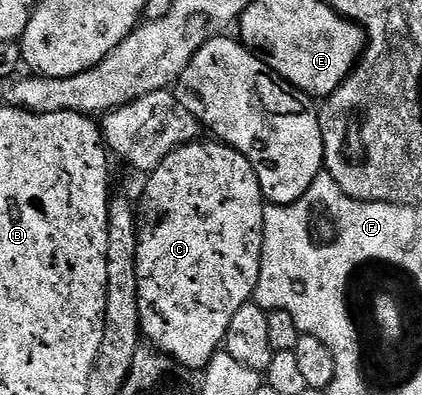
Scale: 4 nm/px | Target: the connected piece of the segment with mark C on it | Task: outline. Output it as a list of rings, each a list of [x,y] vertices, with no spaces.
[[[197,139],[187,145],[180,145],[162,163],[155,166],[147,174],[148,182],[144,185],[144,198],[138,201],[138,228],[136,230],[136,297],[138,299],[138,311],[140,312],[141,334],[150,336],[156,340],[156,345],[164,353],[169,353],[171,360],[185,370],[203,370],[209,359],[223,346],[224,336],[230,327],[230,319],[238,311],[238,307],[249,304],[253,300],[260,274],[260,252],[263,247],[263,211],[266,206],[266,198],[260,190],[258,175],[252,170],[252,164],[229,145],[225,145],[216,139],[204,141]]]

